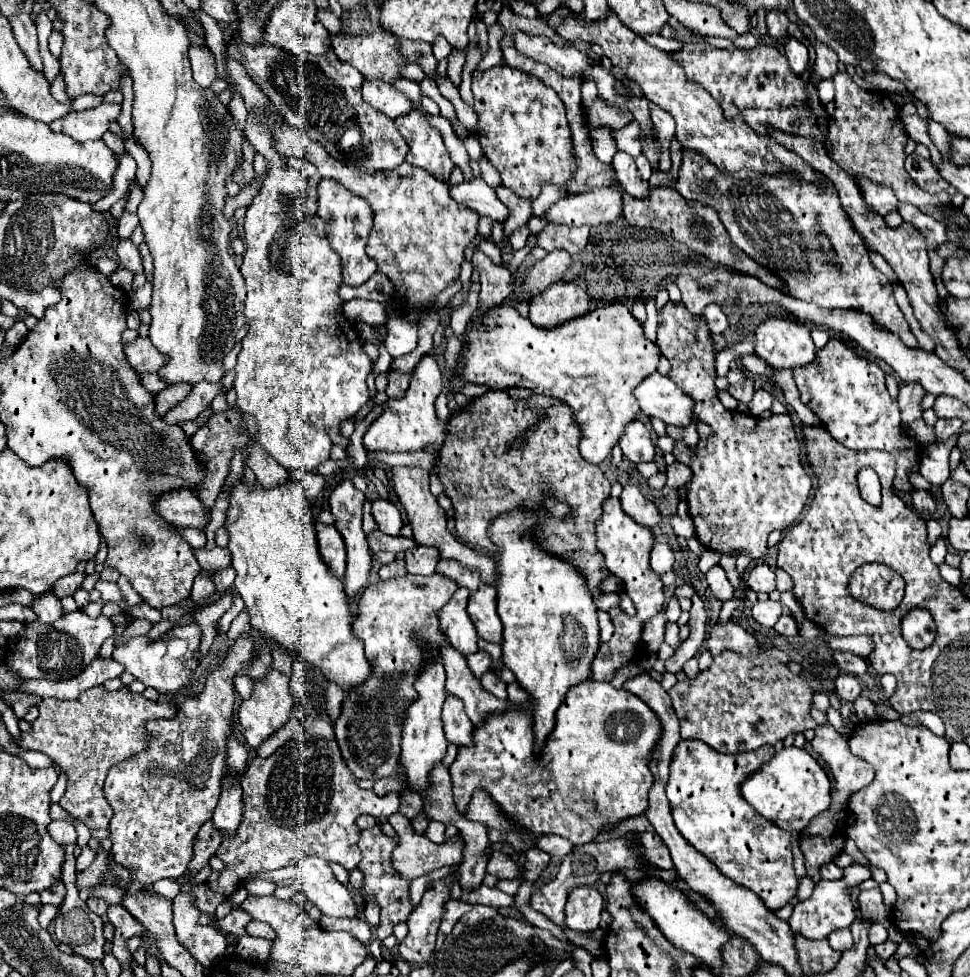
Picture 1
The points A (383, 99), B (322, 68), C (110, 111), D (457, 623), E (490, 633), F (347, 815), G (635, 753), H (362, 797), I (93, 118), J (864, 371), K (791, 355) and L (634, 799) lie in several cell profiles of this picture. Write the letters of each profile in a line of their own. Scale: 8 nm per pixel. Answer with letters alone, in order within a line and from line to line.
A
B
C I
D
E
F H
G L
J
K

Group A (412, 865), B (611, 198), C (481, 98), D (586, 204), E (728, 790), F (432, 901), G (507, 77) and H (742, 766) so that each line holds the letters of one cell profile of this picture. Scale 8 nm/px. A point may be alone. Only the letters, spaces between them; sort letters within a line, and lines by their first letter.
A
B D
C G
E H
F

